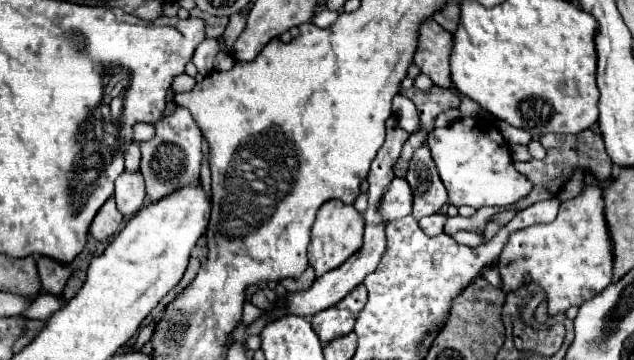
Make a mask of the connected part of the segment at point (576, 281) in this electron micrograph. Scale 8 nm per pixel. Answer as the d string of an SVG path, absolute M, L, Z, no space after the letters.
M593 181L583 185L577 197L561 203L555 221L511 233L497 261L501 291L511 293L525 283L539 283L547 293L549 317L601 293L613 281L613 239L609 237L603 209L603 189Z

